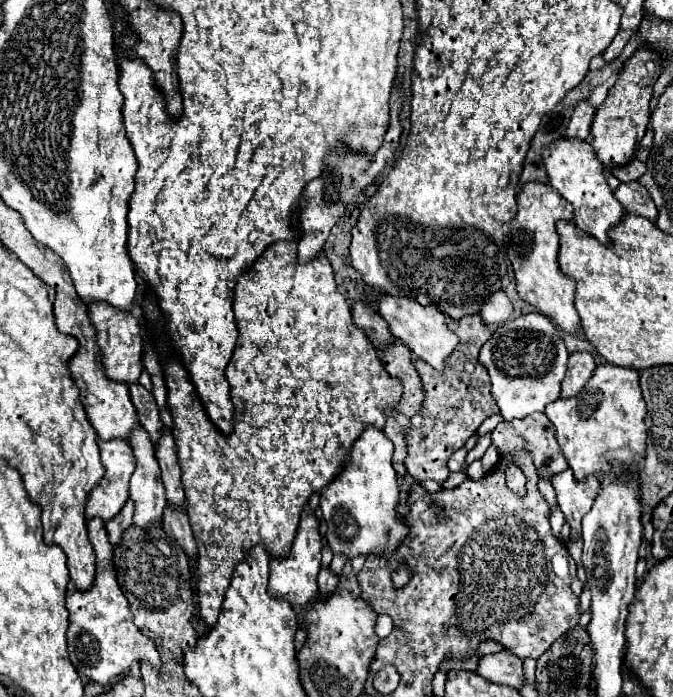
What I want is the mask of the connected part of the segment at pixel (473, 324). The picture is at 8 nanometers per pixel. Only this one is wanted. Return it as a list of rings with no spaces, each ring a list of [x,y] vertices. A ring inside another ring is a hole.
[[[480,313],[466,315],[458,321],[446,319],[446,325],[450,331],[458,335],[458,345],[452,351],[452,355],[446,359],[444,371],[436,371],[428,367],[424,361],[416,361],[416,371],[422,379],[424,389],[424,401],[422,409],[410,419],[410,429],[404,433],[406,445],[408,445],[408,457],[404,461],[407,472],[414,477],[414,481],[431,479],[442,485],[448,477],[448,459],[450,455],[464,447],[466,439],[472,437],[480,423],[498,413],[498,405],[490,393],[490,377],[486,367],[478,361],[480,347],[486,343],[486,339],[492,335],[490,329],[484,325]]]

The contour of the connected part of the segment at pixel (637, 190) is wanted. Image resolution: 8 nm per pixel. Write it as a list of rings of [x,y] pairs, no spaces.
[[[638,181],[620,183],[620,187],[614,191],[614,197],[628,213],[642,215],[650,221],[656,219],[656,205],[652,203],[652,197],[644,191],[644,187],[640,187]]]

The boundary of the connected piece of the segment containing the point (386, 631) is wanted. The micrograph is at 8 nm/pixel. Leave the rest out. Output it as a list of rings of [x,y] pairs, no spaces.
[[[379,615],[375,624],[375,632],[380,639],[383,639],[390,635],[393,627],[393,621],[388,615]]]

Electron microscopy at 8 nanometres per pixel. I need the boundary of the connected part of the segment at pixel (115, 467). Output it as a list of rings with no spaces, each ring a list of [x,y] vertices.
[[[100,439],[98,447],[106,473],[88,495],[86,519],[100,517],[108,521],[124,507],[128,499],[128,481],[134,473],[136,459],[132,455],[130,445],[124,439]]]

